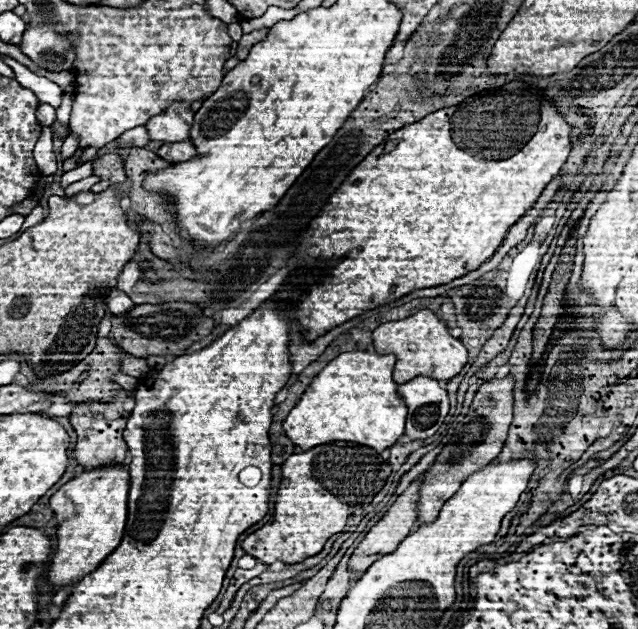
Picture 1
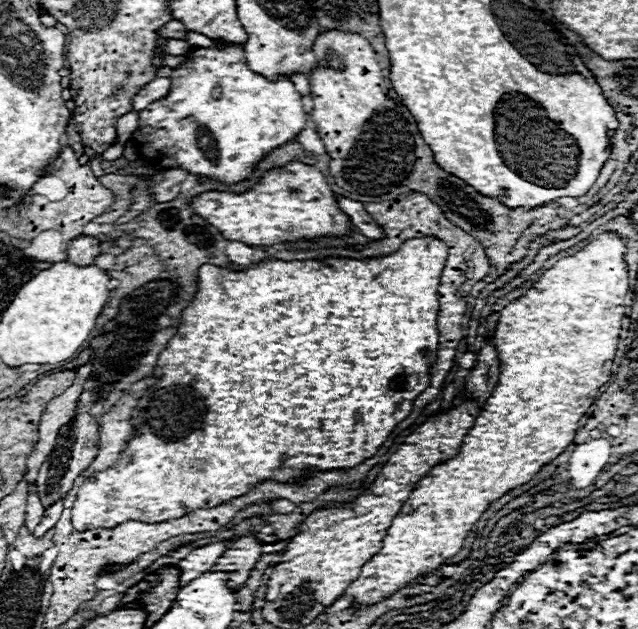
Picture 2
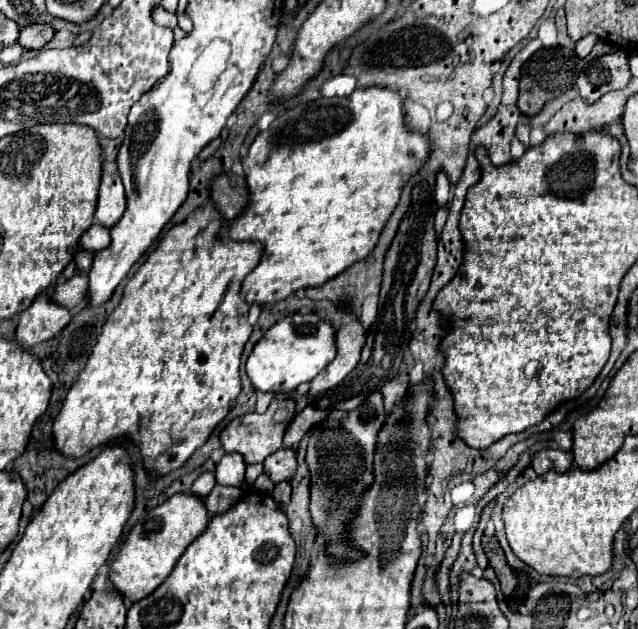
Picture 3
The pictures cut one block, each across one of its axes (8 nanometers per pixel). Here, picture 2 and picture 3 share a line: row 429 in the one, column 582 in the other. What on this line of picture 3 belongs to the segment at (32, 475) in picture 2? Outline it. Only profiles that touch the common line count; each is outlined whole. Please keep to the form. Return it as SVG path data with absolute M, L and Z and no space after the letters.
M588 34L586 38L578 40L578 42L576 42L576 54L578 54L578 58L586 58L586 56L592 52L592 48L594 48L594 44L596 44L598 40L600 40L600 38L598 38L596 34Z

